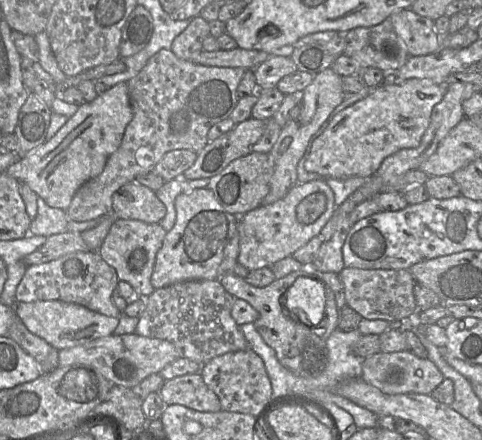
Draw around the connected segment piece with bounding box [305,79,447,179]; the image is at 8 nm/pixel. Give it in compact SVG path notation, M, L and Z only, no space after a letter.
M421 79L380 84L373 93L334 116L325 131L314 140L305 169L337 179L369 178L385 158L419 145L428 128L432 109L441 101L446 85Z

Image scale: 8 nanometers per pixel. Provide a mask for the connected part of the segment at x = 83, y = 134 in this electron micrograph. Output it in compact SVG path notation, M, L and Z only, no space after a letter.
M120 82L97 95L93 101L79 106L53 138L18 157L5 173L20 183L26 183L50 207L67 211L77 190L103 171L109 156L120 146L131 120L128 86Z

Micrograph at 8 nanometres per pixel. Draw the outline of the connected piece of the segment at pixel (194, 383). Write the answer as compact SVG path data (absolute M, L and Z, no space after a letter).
M200 372L165 381L159 394L167 405L183 405L200 412L222 410L220 399L204 382Z

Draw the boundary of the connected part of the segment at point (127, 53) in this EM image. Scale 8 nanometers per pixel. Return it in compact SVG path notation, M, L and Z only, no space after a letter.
M137 5L128 17L120 42L120 59L128 58L144 49L153 33L153 18L143 6Z

